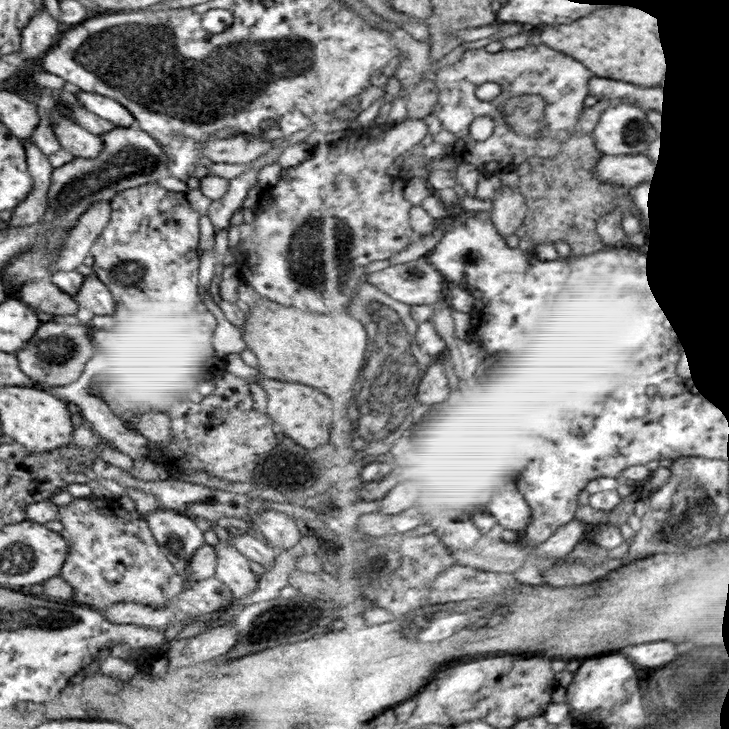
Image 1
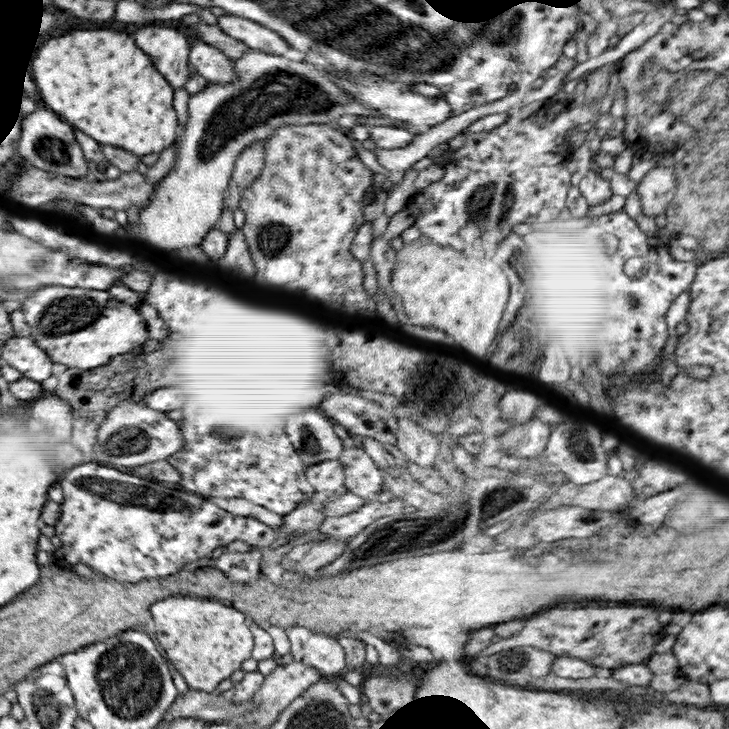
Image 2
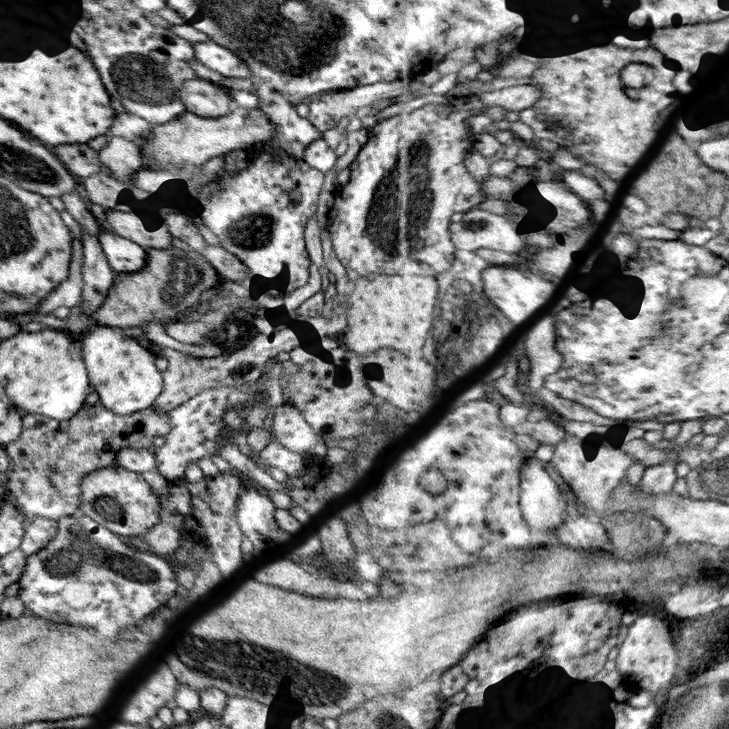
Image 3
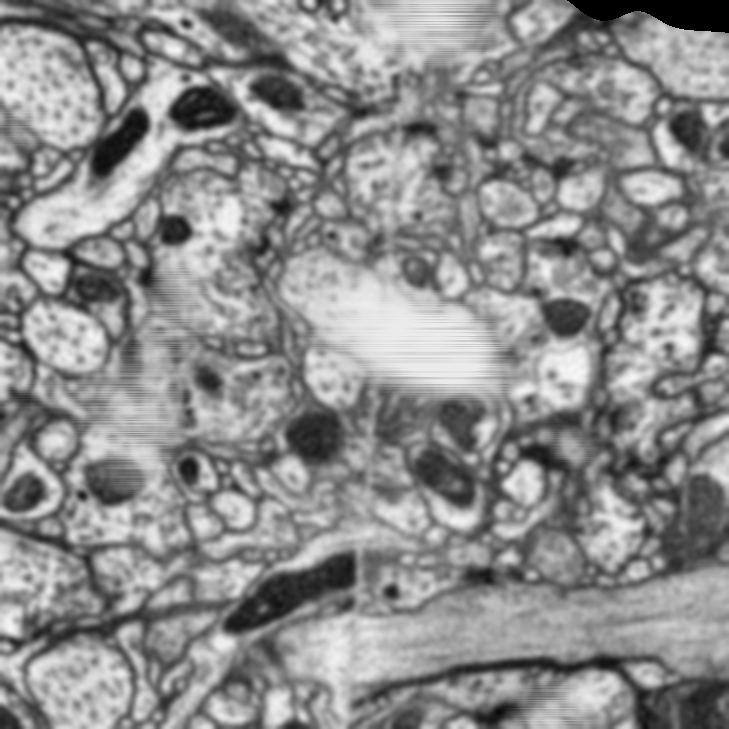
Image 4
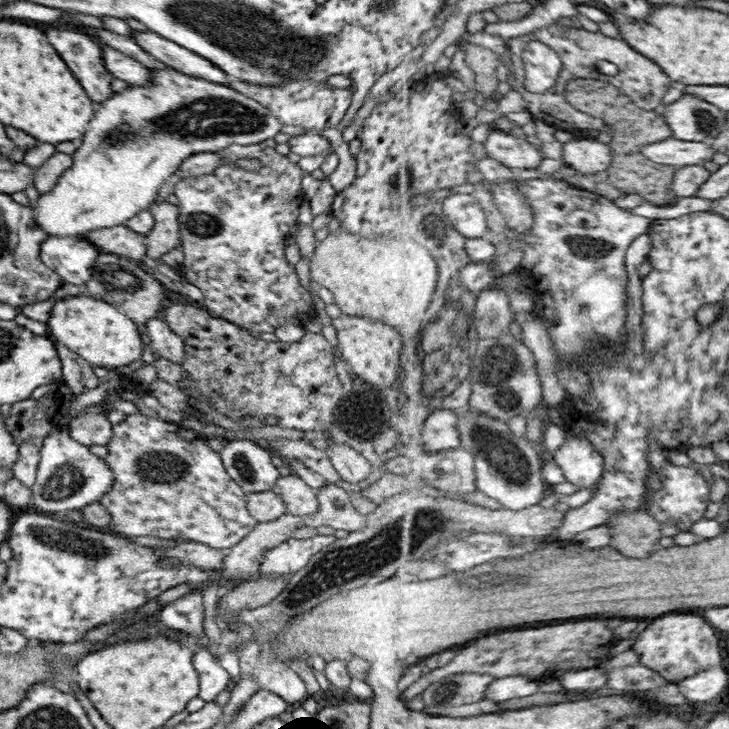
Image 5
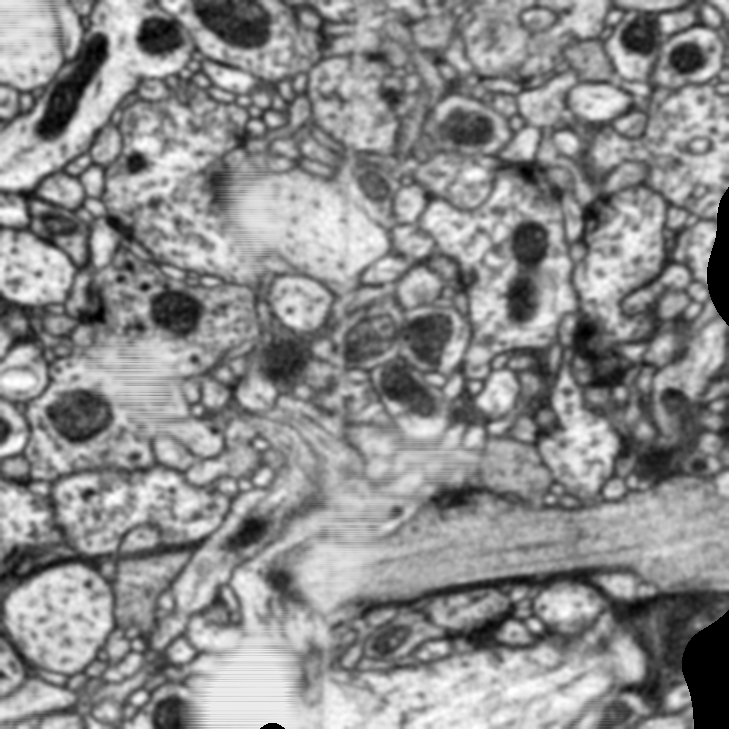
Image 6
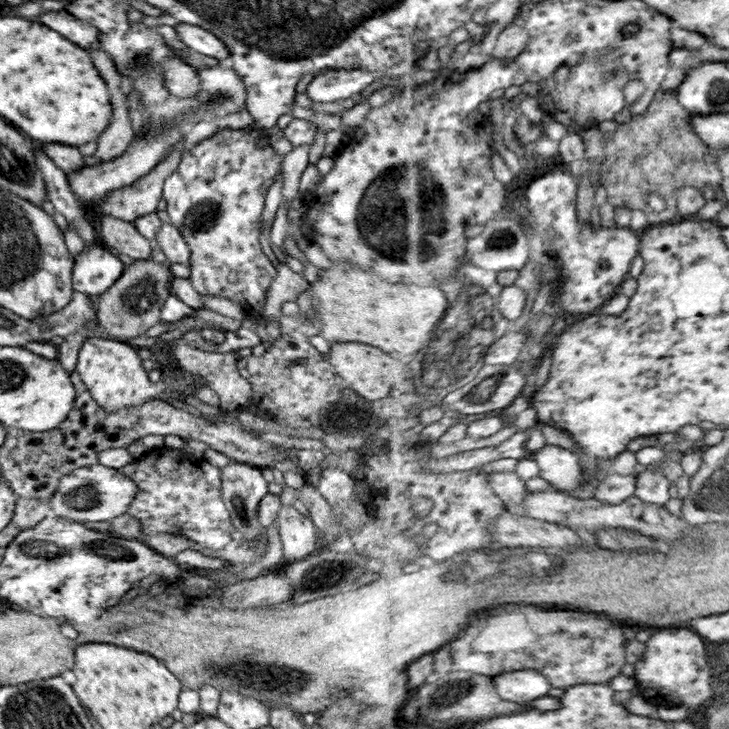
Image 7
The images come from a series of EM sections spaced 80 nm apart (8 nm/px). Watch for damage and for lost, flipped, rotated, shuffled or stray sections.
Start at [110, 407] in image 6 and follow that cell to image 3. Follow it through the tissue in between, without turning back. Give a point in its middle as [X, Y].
[207, 513]

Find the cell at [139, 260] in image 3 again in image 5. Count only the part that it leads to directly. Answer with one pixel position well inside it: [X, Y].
[70, 258]

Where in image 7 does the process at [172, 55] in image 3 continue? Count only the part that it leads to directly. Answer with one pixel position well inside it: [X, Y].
[136, 49]

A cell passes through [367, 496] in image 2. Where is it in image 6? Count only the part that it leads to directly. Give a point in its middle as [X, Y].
[204, 438]

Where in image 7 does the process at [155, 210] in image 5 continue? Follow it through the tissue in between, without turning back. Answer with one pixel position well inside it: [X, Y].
[167, 238]

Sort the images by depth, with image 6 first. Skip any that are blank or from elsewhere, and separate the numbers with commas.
6, 4, 5, 2, 1, 7, 3

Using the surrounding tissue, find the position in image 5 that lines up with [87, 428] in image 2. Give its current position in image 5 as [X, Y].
[28, 468]

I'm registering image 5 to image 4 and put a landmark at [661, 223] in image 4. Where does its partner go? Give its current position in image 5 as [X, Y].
[679, 176]

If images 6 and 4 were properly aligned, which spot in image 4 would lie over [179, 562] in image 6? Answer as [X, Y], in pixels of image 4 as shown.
[203, 630]

